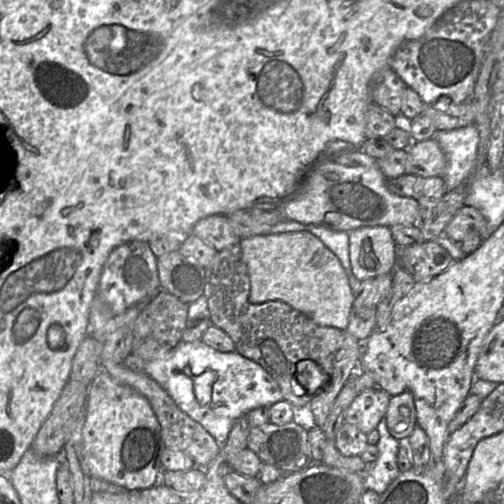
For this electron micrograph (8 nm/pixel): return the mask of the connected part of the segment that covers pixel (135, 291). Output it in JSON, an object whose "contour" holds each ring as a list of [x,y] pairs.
{"contour":[[[133,240],[115,247],[109,254],[103,265],[97,296],[114,316],[118,316],[140,301],[150,301],[159,290],[157,257],[148,242]]]}

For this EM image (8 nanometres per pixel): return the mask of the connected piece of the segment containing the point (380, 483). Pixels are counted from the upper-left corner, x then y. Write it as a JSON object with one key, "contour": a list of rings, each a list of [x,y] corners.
{"contour":[[[385,416],[376,429],[379,433],[379,441],[376,444],[379,456],[373,464],[368,464],[369,467],[365,471],[357,473],[363,473],[366,489],[373,490],[381,495],[400,474],[397,465],[400,442],[390,435]]]}

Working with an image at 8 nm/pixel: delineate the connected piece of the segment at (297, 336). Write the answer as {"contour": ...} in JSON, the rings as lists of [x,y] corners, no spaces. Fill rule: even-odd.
{"contour":[[[239,243],[217,251],[213,262],[205,268],[205,284],[203,295],[207,299],[209,320],[211,325],[223,330],[233,341],[235,351],[245,358],[259,364],[278,384],[282,399],[293,408],[308,405],[313,398],[305,392],[295,377],[296,364],[302,360],[312,360],[329,376],[334,372],[334,356],[342,344],[343,332],[338,328],[320,326],[288,304],[279,301],[266,301],[260,304],[249,302],[250,279]]]}

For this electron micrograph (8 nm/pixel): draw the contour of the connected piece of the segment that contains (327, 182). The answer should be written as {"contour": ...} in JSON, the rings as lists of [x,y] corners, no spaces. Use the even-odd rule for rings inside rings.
{"contour":[[[355,150],[330,158],[320,157],[312,172],[303,179],[296,195],[279,203],[286,219],[302,224],[329,226],[350,232],[364,226],[416,225],[420,208],[412,197],[392,193],[375,158]]]}

